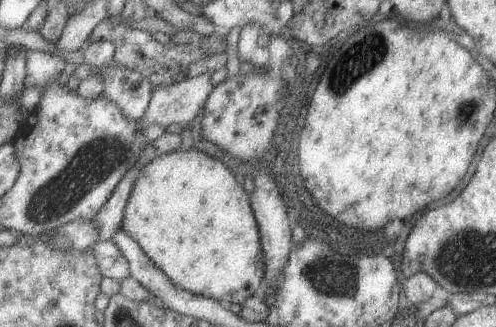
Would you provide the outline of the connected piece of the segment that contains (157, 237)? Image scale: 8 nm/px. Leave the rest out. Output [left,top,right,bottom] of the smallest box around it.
[123,147,266,305]

